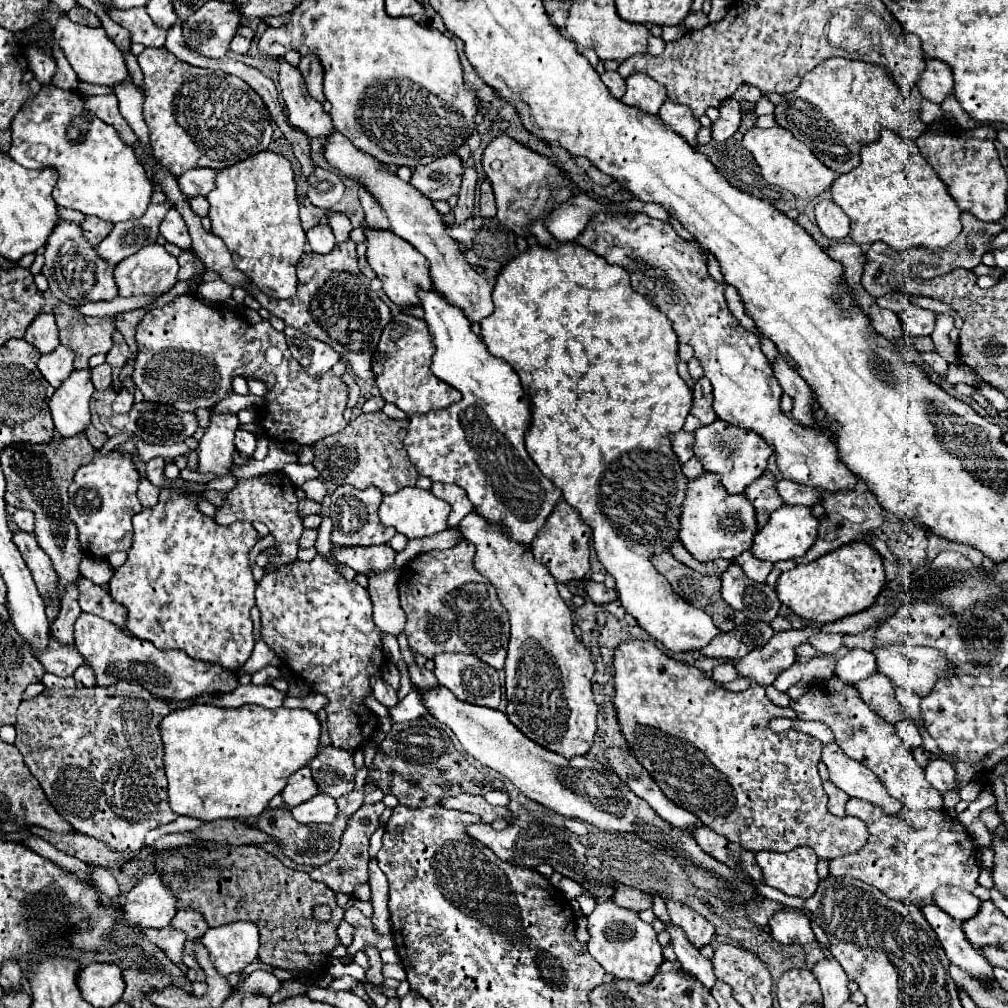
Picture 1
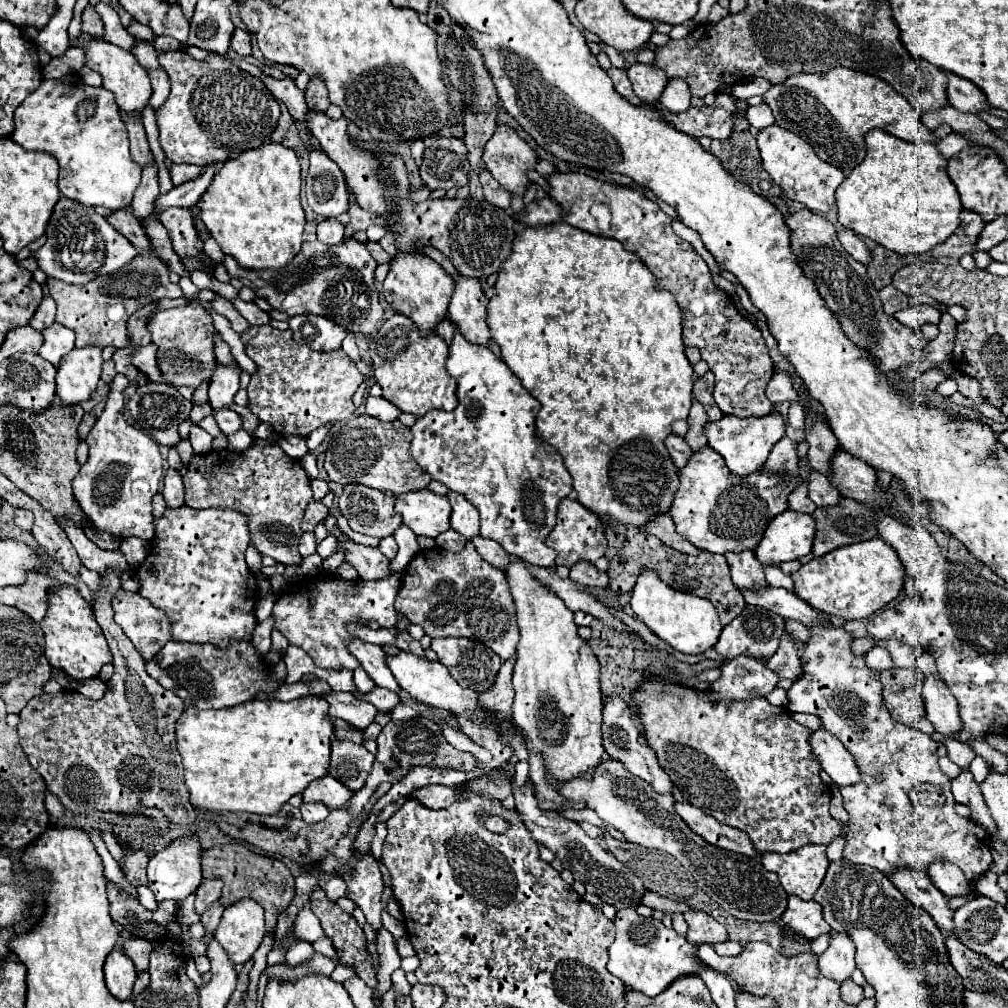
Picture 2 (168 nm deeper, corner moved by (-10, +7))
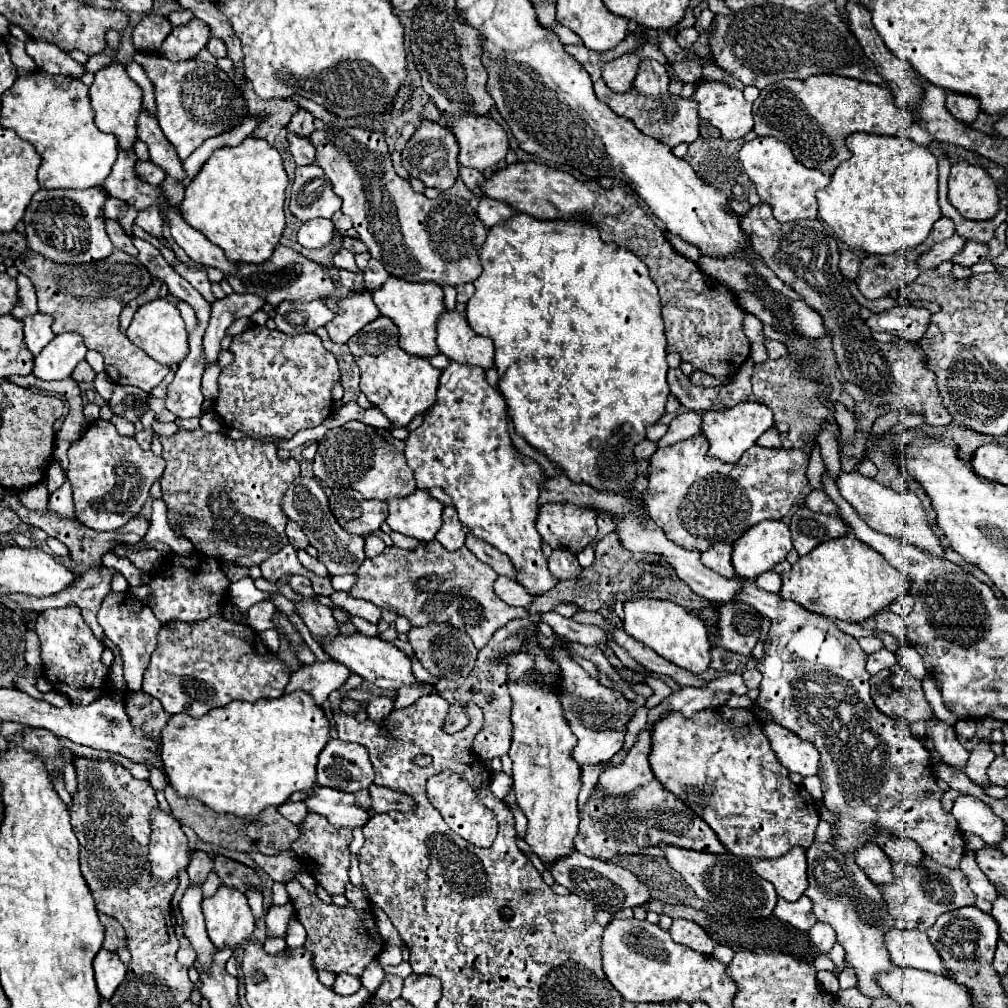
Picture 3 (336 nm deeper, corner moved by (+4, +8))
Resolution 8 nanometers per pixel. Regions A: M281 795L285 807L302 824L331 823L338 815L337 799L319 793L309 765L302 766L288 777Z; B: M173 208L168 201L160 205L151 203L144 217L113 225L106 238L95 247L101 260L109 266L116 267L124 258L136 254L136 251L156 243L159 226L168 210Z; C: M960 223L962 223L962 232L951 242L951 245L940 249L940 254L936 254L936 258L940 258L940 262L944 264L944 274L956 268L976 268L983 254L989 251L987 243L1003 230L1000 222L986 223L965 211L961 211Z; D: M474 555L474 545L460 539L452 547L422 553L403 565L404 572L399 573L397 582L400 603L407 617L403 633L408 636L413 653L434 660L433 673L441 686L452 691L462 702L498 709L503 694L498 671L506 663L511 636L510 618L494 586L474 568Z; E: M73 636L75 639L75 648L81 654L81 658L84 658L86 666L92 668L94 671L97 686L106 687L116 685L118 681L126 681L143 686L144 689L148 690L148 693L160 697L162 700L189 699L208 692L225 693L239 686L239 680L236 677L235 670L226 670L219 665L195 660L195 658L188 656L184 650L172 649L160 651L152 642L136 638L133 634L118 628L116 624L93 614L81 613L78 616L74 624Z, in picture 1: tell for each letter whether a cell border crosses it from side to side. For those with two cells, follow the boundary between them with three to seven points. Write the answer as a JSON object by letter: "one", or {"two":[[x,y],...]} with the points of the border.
{"A":{"two":[[318,793],[304,801],[290,809]]},"B":"one","C":"one","D":{"two":[[432,658],[441,652],[458,651],[461,653],[472,653],[497,671]]},"E":"one"}

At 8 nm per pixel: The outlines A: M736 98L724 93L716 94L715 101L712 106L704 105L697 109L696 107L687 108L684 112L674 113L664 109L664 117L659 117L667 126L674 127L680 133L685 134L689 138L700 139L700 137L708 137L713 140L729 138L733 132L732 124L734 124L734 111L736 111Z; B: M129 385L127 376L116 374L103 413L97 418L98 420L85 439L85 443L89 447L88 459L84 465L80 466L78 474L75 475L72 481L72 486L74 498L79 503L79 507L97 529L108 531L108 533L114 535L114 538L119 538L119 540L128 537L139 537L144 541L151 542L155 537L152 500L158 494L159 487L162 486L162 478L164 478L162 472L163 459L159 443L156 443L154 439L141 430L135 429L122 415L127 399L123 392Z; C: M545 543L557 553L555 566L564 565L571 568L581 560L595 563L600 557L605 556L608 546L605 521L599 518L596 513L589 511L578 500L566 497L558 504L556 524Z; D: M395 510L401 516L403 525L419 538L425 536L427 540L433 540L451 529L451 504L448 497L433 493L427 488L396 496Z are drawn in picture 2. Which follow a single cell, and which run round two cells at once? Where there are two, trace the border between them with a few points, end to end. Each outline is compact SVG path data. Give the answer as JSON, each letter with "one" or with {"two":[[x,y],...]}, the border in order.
{"A":"one","B":"one","C":"one","D":"one"}

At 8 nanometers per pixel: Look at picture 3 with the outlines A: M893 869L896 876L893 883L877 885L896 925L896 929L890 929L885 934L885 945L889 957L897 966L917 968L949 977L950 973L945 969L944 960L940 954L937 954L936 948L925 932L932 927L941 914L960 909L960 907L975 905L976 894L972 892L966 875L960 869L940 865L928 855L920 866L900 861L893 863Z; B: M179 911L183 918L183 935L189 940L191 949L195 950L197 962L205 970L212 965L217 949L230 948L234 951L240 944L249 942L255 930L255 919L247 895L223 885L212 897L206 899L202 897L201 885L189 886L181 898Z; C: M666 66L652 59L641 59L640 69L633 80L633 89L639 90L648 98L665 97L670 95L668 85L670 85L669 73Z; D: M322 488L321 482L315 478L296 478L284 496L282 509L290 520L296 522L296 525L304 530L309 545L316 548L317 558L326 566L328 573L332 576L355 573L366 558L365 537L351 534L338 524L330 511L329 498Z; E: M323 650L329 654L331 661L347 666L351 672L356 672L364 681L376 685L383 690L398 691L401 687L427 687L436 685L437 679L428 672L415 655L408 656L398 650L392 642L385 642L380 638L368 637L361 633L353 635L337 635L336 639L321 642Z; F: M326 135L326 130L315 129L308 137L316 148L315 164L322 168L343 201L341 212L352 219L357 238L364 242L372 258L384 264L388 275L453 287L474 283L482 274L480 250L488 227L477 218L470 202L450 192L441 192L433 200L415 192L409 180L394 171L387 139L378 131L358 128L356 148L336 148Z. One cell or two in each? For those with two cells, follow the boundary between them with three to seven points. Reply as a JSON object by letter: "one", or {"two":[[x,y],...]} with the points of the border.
{"A":{"two":[[896,929],[915,928],[924,932]]},"B":{"two":[[202,898],[200,904],[205,930],[210,941],[217,948]]},"C":"one","D":"one","E":{"two":[[409,656],[413,675],[418,680],[426,681],[432,686]]},"F":"one"}

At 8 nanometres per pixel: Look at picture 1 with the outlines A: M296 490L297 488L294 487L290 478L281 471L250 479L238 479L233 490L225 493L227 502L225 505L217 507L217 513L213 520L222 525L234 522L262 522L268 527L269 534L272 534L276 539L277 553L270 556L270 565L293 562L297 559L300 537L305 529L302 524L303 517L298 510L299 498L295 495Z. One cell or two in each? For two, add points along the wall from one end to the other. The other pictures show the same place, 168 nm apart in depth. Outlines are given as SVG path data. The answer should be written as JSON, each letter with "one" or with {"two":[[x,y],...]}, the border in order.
{"A":"one"}

